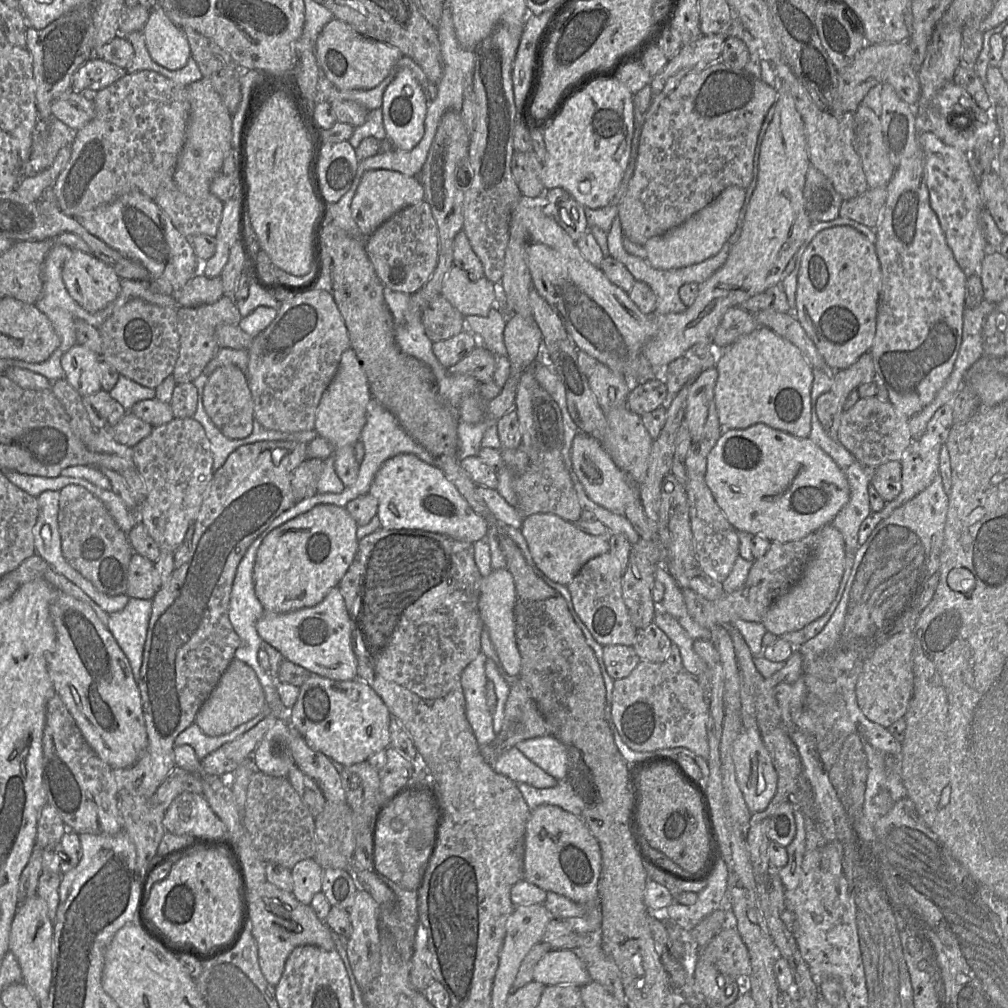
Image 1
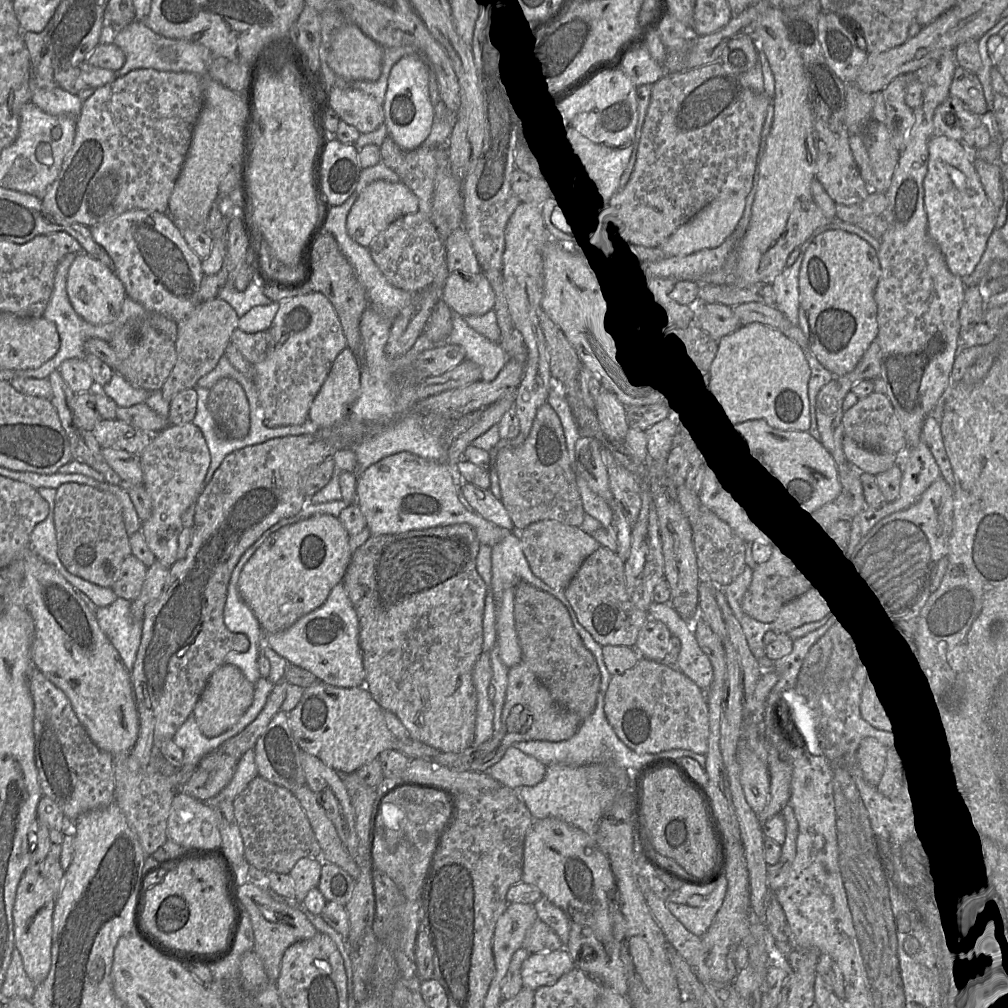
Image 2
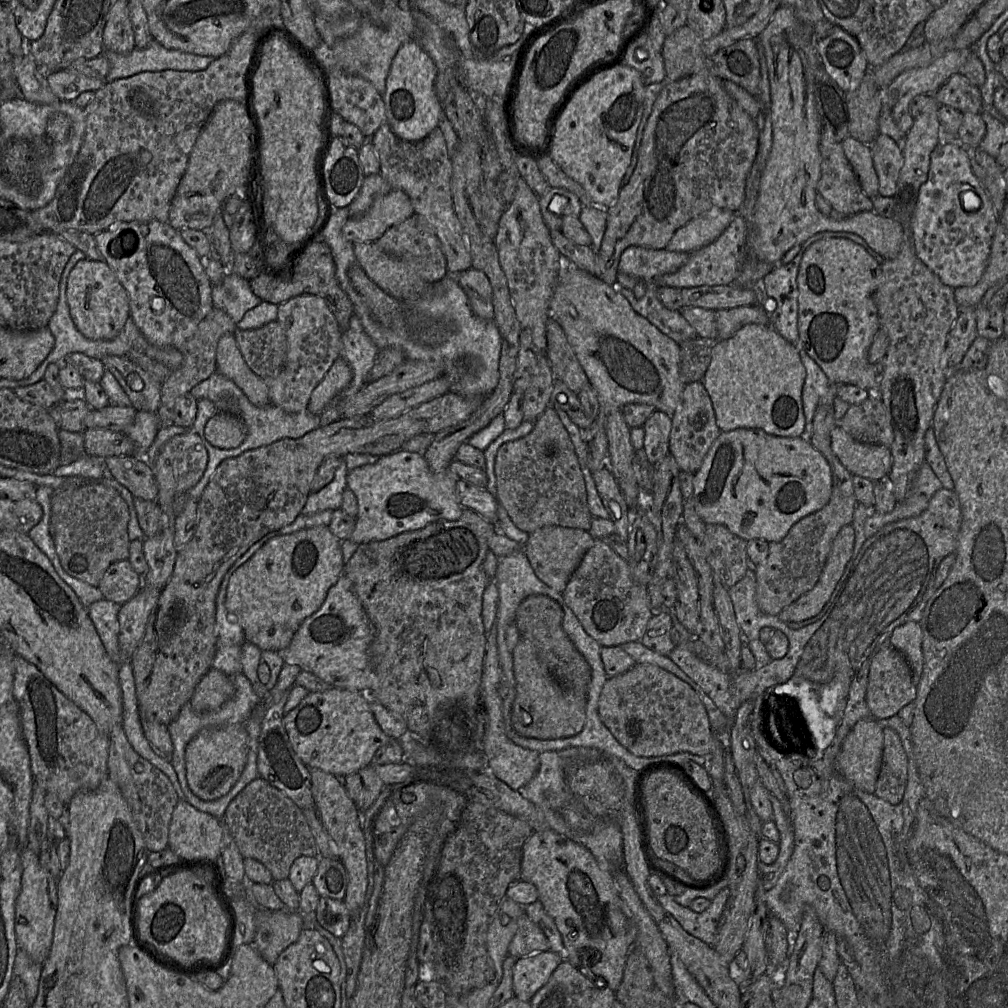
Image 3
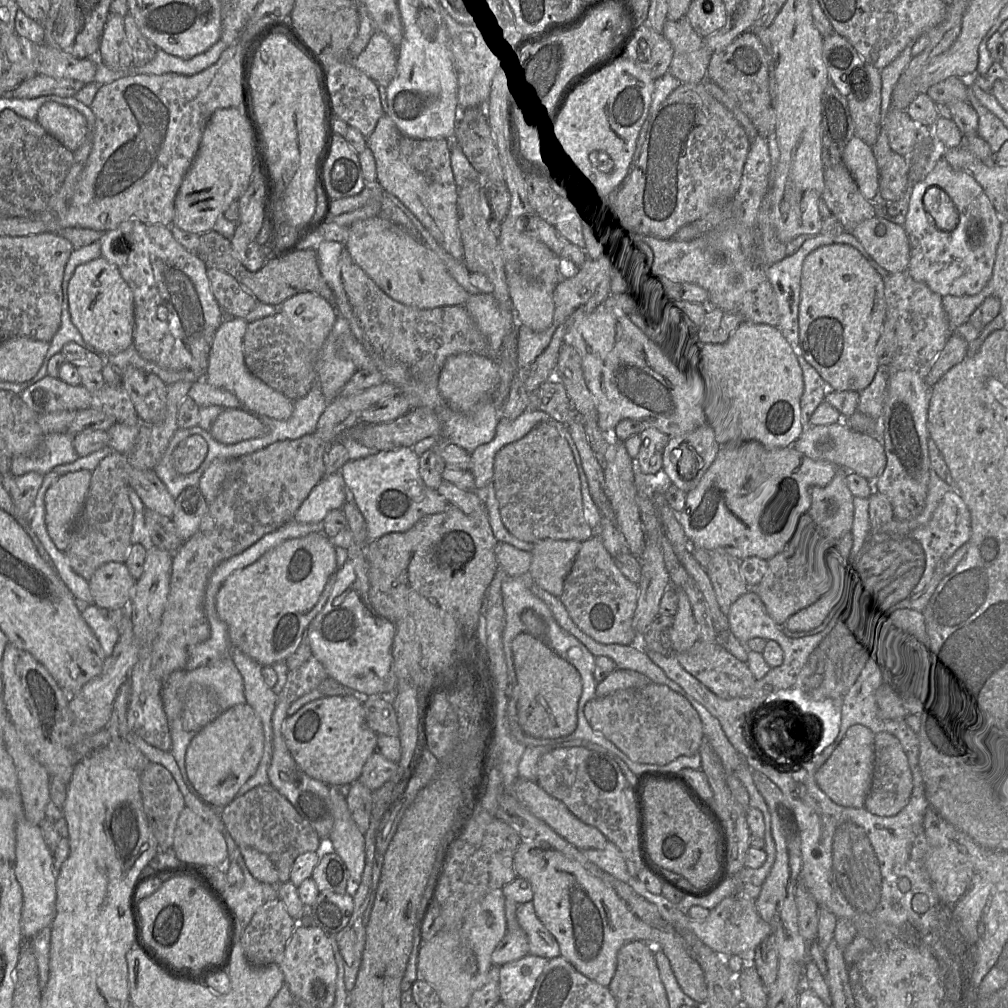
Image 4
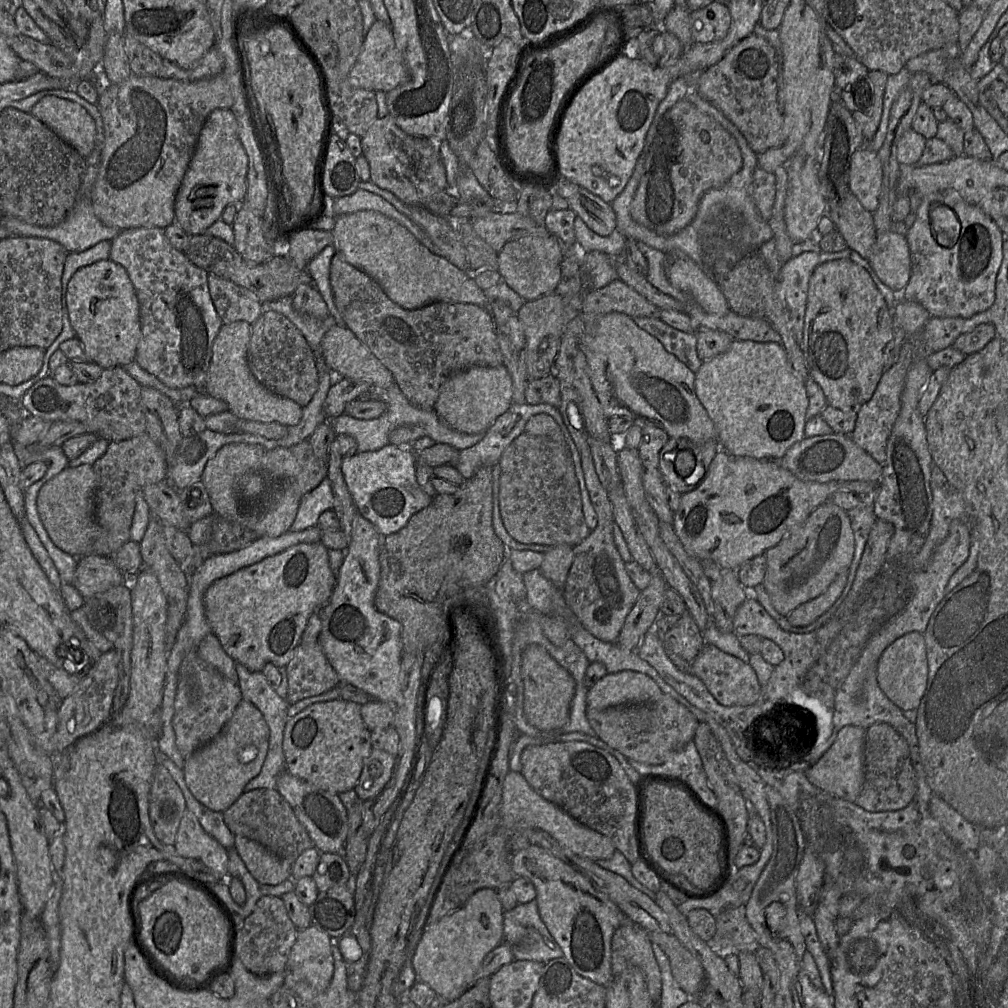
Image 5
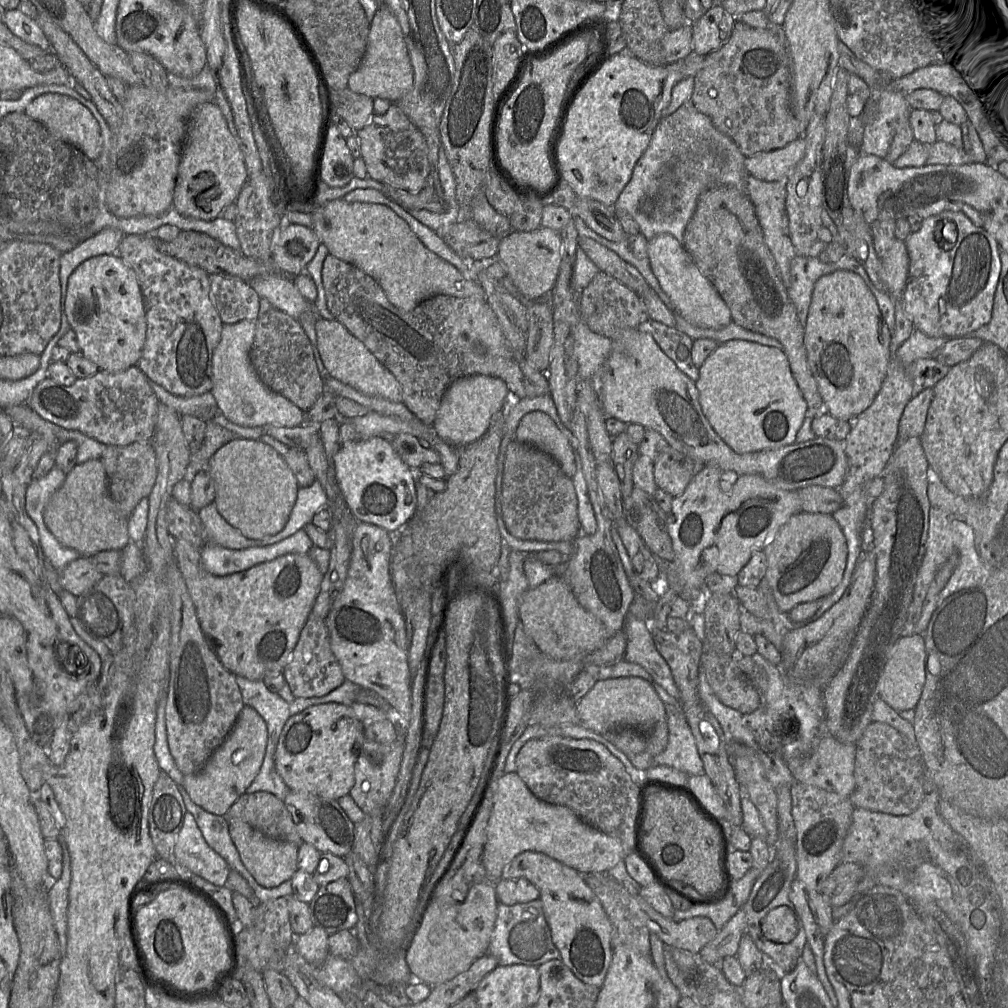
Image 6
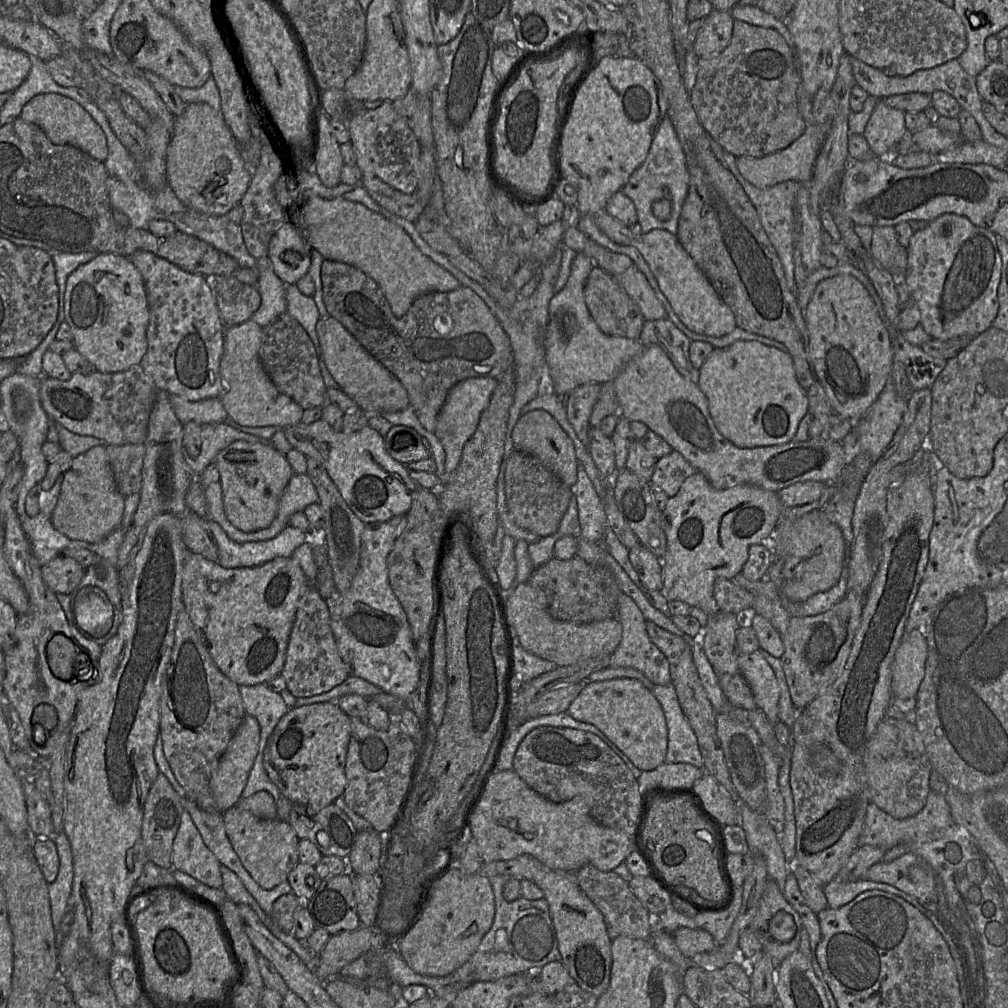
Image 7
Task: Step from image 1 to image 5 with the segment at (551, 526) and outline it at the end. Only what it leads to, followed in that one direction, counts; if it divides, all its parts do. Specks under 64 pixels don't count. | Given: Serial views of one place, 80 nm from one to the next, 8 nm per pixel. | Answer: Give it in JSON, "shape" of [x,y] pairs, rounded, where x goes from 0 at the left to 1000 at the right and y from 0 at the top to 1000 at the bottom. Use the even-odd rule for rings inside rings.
{"shape":[[[552,541],[540,548],[535,565],[551,582],[558,584],[567,557],[568,542]]]}

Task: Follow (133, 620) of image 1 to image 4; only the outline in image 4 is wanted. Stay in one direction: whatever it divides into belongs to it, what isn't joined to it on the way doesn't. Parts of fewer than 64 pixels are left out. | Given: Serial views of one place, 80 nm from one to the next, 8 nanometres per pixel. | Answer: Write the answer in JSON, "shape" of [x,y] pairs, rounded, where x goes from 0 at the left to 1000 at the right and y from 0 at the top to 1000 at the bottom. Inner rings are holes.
{"shape":[[[90,599],[80,609],[96,633],[103,650],[109,651],[117,635],[117,625],[107,611],[107,606]]]}

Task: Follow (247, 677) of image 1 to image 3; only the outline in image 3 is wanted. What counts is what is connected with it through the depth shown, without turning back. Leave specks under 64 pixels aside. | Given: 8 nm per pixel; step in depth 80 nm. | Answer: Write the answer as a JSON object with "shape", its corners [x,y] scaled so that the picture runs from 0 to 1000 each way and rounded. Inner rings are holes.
{"shape":[[[209,663],[189,698],[194,706],[205,706],[217,703],[228,694],[233,688],[233,682],[227,670],[218,665]]]}

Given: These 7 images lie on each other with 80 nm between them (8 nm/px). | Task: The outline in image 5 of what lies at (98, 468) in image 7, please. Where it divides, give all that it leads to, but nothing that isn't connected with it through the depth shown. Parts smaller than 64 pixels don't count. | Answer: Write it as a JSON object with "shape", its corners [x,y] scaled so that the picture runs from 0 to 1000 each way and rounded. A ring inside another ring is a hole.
{"shape":[[[92,461],[66,462],[40,487],[37,501],[43,521],[55,541],[76,554],[91,551],[90,542],[100,532],[94,515],[96,472]]]}

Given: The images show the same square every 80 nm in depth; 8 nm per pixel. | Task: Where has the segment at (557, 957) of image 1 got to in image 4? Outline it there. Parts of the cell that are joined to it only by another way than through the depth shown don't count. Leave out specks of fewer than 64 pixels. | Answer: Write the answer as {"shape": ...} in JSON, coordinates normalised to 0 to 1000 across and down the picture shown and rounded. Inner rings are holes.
{"shape":[[[523,946],[496,958],[496,994],[507,999],[519,999],[527,989],[532,974],[545,952]]]}

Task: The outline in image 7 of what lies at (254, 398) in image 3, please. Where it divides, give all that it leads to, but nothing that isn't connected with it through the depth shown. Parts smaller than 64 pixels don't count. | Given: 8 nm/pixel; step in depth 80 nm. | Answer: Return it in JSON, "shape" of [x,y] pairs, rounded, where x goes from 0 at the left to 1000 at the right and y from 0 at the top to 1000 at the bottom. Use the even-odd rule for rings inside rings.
{"shape":[[[250,317],[225,323],[222,327],[218,370],[223,387],[217,394],[226,415],[240,423],[284,425],[298,419],[301,405],[278,389],[262,367],[257,354],[260,325]]]}

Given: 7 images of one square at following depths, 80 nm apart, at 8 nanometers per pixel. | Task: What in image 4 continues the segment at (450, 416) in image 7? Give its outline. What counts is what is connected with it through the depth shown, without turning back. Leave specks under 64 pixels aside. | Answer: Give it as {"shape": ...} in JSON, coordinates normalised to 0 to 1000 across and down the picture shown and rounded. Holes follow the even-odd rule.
{"shape":[[[459,349],[444,354],[436,372],[435,385],[438,394],[448,407],[465,409],[490,387],[494,378],[495,361],[492,356]]]}

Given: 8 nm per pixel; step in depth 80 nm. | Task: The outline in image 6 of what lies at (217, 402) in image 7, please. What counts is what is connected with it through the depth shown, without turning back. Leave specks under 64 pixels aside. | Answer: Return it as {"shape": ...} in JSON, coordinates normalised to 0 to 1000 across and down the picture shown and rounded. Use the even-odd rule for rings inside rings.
{"shape":[[[148,378],[158,400],[173,406],[178,412],[191,412],[210,417],[216,410],[216,403],[208,389],[190,394],[173,392],[154,379]]]}

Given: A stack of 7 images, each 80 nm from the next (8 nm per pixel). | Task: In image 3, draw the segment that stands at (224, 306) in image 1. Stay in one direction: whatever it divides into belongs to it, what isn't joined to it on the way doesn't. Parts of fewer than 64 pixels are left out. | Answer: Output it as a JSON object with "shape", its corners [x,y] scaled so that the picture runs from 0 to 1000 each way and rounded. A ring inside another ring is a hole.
{"shape":[[[214,305],[197,320],[193,331],[184,345],[180,362],[172,367],[161,380],[159,403],[155,409],[160,422],[173,421],[172,409],[175,397],[186,389],[188,389],[193,382],[214,369],[214,347],[216,338],[220,332],[232,330],[234,326],[236,326],[235,321],[229,314],[223,309]]]}

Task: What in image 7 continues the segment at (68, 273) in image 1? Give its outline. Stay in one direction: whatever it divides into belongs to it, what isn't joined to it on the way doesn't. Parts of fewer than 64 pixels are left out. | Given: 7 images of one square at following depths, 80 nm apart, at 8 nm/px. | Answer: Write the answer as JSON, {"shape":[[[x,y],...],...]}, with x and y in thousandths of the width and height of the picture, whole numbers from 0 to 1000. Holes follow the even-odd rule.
{"shape":[[[108,250],[97,251],[91,258],[75,266],[67,274],[66,277],[65,288],[63,293],[63,311],[64,318],[69,323],[72,332],[71,339],[73,341],[74,347],[78,349],[88,360],[92,362],[94,368],[101,370],[113,370],[124,368],[133,362],[138,362],[146,348],[145,329],[148,321],[148,306],[146,294],[142,276],[138,268],[130,259],[129,255]]]}

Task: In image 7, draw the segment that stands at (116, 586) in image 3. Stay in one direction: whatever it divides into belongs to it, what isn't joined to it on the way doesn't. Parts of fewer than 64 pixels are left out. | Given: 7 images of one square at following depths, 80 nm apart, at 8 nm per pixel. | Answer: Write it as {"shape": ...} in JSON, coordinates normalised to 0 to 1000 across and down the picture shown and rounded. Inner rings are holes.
{"shape":[[[60,551],[41,563],[46,580],[55,588],[69,590],[81,575],[84,563],[69,553]]]}

